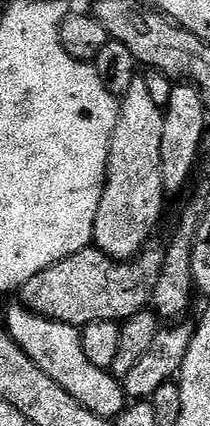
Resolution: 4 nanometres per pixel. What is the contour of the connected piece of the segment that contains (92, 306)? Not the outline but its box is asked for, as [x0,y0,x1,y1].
[18,240,165,328]

